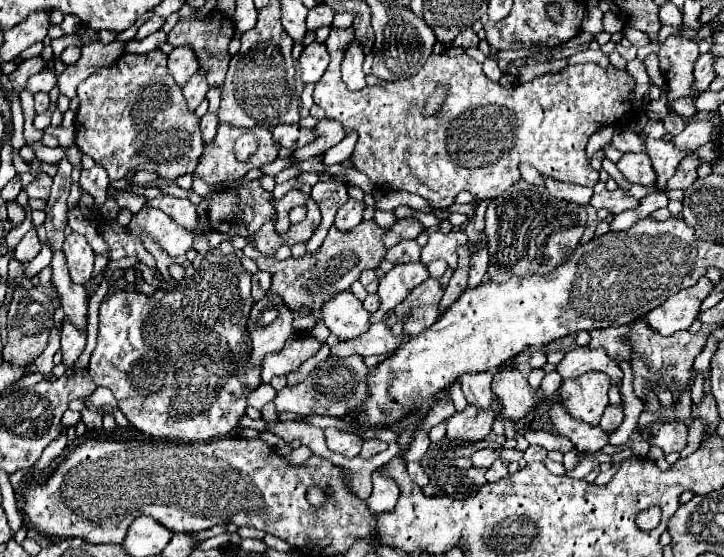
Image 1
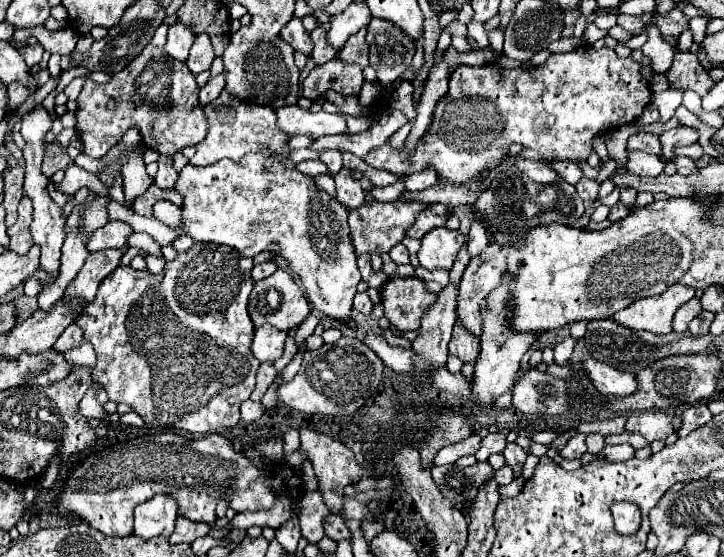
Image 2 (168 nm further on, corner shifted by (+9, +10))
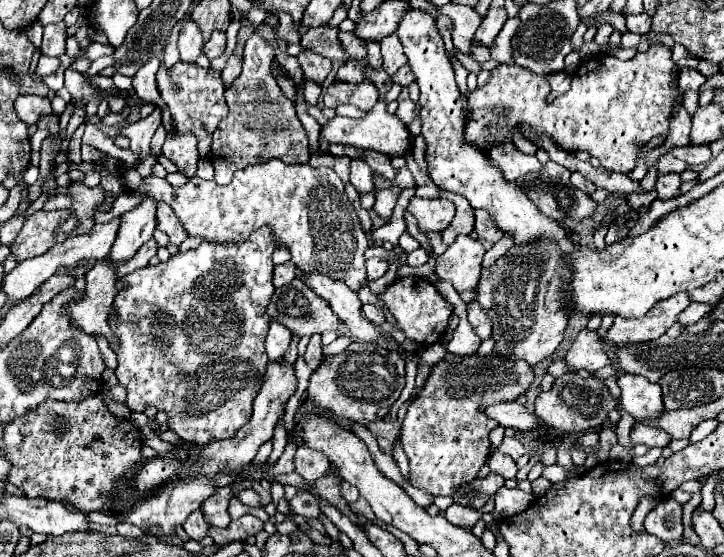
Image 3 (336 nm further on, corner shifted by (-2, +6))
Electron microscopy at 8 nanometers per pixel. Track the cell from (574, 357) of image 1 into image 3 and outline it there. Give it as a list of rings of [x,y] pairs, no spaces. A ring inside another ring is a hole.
[[[620,374],[618,386],[622,388],[622,408],[638,422],[660,418],[664,404],[660,400],[660,386],[636,374]]]

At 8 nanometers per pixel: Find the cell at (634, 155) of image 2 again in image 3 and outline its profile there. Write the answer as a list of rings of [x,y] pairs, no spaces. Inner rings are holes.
[[[668,174],[668,176],[660,176],[656,180],[656,190],[658,190],[658,198],[660,200],[670,200],[676,198],[680,192],[680,176],[678,174]]]

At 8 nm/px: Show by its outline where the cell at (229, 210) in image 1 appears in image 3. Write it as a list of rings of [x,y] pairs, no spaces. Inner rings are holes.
[[[270,160],[238,170],[228,186],[194,176],[182,188],[170,188],[166,178],[152,174],[148,194],[156,202],[170,204],[190,236],[202,236],[210,242],[244,242],[250,232],[268,224],[276,236],[276,244],[290,248],[292,262],[302,272],[320,272],[342,280],[354,292],[366,282],[364,250],[368,248],[368,240],[344,192],[344,182],[330,168]]]

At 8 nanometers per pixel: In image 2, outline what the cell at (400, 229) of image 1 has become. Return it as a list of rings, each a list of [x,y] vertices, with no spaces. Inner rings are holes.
[[[423,210],[423,212],[419,212],[419,216],[417,216],[413,228],[409,228],[407,236],[411,236],[411,238],[423,238],[423,234],[429,232],[431,228],[443,226],[447,218],[449,218],[449,214],[447,214],[447,216],[437,216],[437,214],[433,214],[431,210]]]

